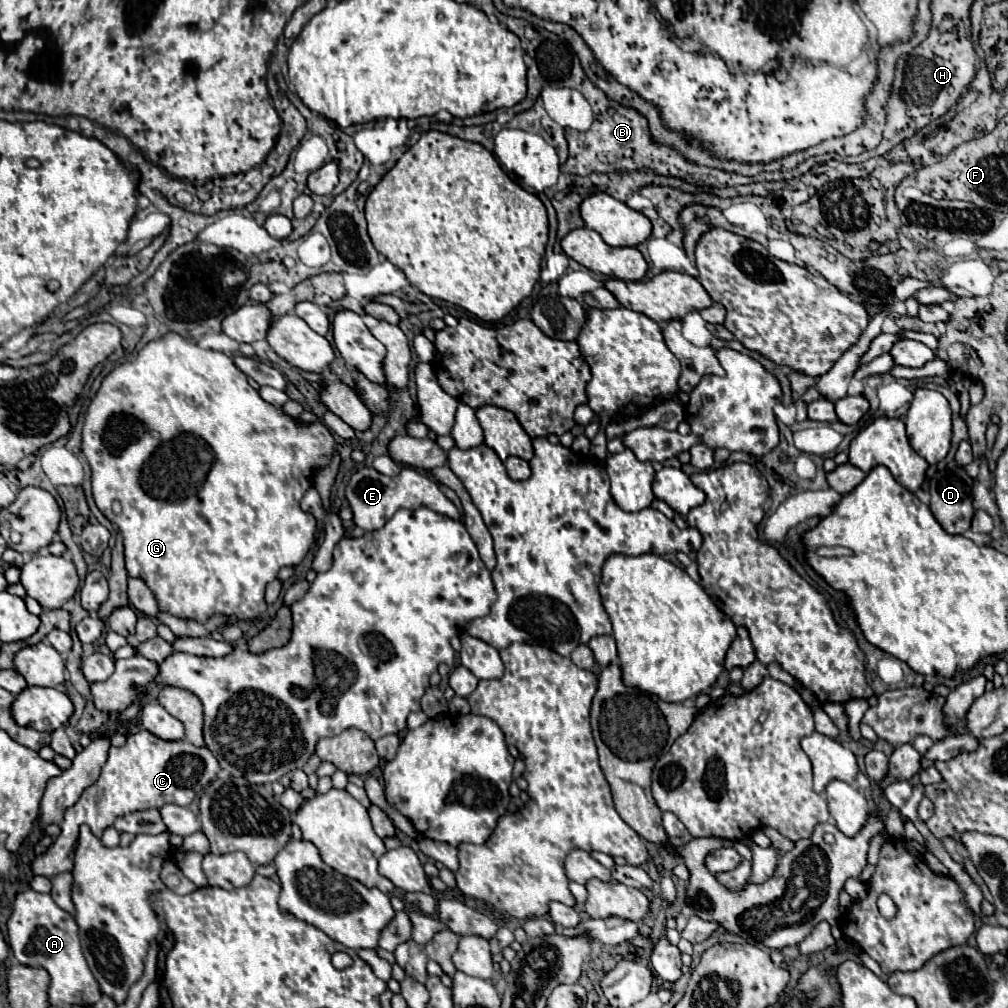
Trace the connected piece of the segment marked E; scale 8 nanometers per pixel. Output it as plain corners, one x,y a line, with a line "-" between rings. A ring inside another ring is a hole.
402,465
400,473
396,477
386,477
380,475
378,471
366,467
360,469
358,473
352,475
348,487
346,487
346,499
354,511
354,523
366,531
374,531
380,529
386,519
390,519
398,509
406,507
406,509
418,509
418,507
426,507
432,509
440,515
446,515
450,519
460,519
460,511
454,507
454,503
440,491
440,485
426,473
420,473
414,467
406,467

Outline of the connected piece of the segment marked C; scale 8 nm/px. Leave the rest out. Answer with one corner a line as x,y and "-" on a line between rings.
142,729
136,735
130,735
122,747
112,747
108,751
108,759
102,767
100,777
94,785
90,785
78,803
64,813
62,833
54,839
52,847
34,859
32,871
34,875
54,877
58,873
70,871
74,867
74,853
78,845
78,829
80,825
88,825
96,837
104,833
106,827
114,823
116,817
156,807
176,803
190,805
192,799
216,777
220,765
214,755
206,747
194,747
184,741
162,741
150,731

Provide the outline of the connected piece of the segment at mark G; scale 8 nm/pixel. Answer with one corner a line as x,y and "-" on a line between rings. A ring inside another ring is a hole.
172,331
166,333
162,339
150,341
134,361
118,365
112,373
104,377
96,397
86,411
82,427
82,453
92,469
94,501
102,515
118,527
124,539
128,575
142,579
150,587
150,591
158,599
160,611
182,619
194,619
198,623
206,623
212,615
234,615
238,621
254,621
266,611
266,583
274,581
282,567
296,567
316,541
316,519
300,509
300,501
304,493
314,485
316,471
320,471
320,467
326,467
336,451
336,439
324,423
302,423
300,419
286,415
280,407
266,403
260,393
248,383
248,377
234,365
232,357
220,351
202,349
192,339
186,339
-
114,501
122,505
120,515
112,513

